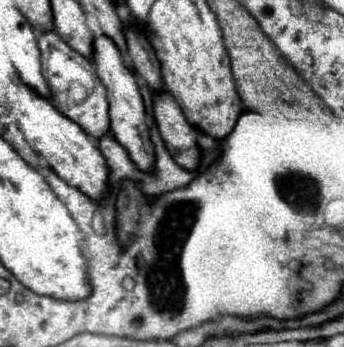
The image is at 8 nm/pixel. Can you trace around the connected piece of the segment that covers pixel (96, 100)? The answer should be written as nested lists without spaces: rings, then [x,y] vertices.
[[[98,79],[94,81],[94,89],[90,95],[80,85],[72,85],[68,95],[68,109],[64,109],[62,113],[78,123],[94,139],[100,139],[110,131],[106,89]]]

